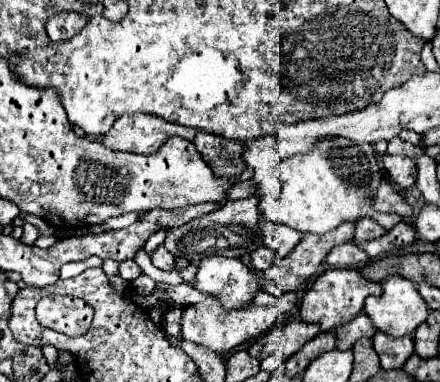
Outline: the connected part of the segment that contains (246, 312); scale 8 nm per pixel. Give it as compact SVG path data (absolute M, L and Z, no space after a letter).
M207 297L201 303L195 303L191 307L187 307L183 311L183 337L189 341L195 341L215 353L229 353L233 347L245 343L247 339L257 337L259 333L267 331L279 317L279 309L275 305L267 305L267 307L259 307L249 303L249 307L241 307L237 311L225 311L225 307L221 307L221 303L217 303L217 299Z

